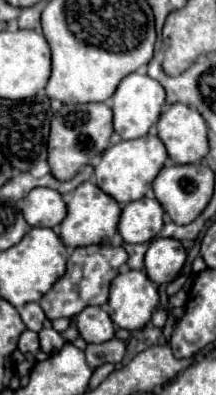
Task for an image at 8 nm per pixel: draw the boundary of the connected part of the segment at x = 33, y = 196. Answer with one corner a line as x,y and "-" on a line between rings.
35,187
23,199
23,215
31,227
55,227
67,215
67,205
61,193
49,187

